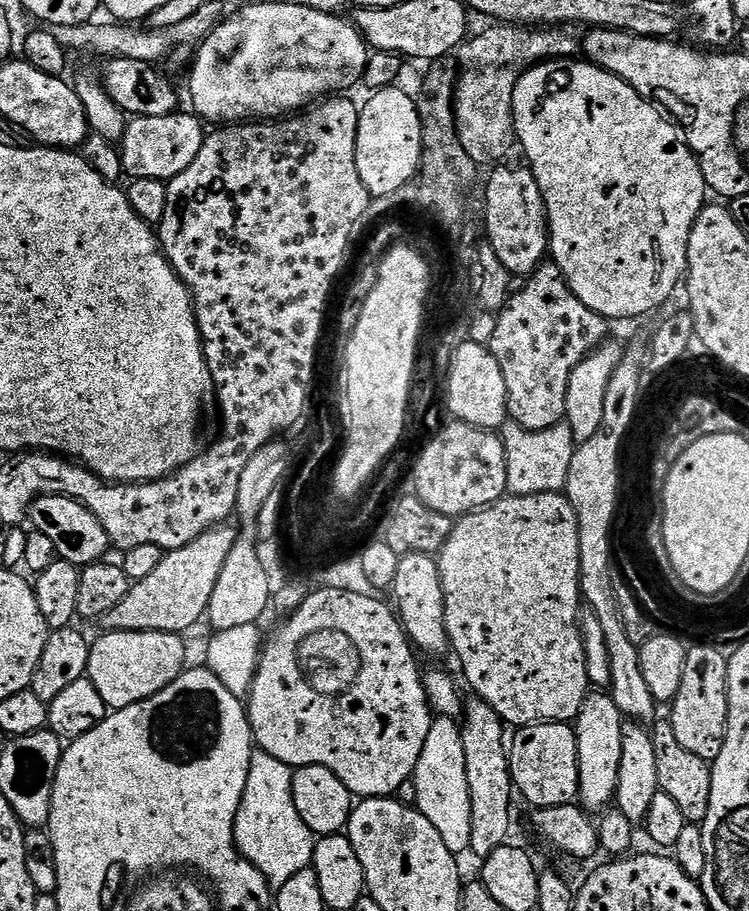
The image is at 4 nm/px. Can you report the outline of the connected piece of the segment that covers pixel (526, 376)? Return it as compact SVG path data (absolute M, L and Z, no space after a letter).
M554 262L541 264L521 284L496 316L497 326L487 345L506 378L511 423L526 430L546 430L564 420L570 374L604 343L610 324L573 294Z

